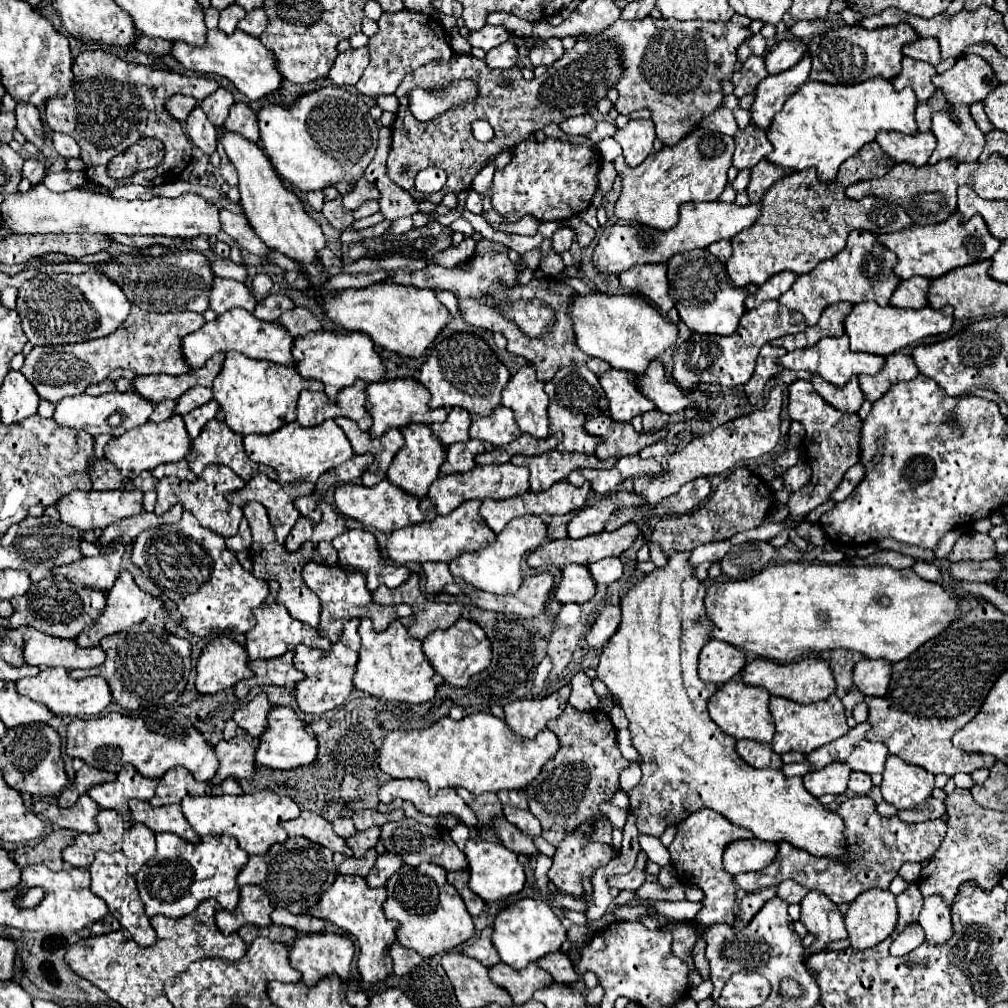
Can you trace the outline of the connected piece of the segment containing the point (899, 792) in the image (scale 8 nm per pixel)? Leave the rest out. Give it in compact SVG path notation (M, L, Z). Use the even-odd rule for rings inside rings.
M889 756L885 762L881 792L885 802L897 810L909 810L921 804L933 792L933 774L925 768L903 762L897 756Z

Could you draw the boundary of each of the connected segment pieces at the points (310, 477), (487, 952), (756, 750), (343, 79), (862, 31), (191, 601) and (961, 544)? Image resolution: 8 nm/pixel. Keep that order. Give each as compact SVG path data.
M325 420L323 424L315 428L303 428L299 426L299 422L291 422L291 424L285 424L281 430L275 430L273 434L267 434L267 436L249 434L243 438L243 446L245 446L247 456L253 462L271 466L277 472L277 482L281 484L287 484L299 478L315 484L323 472L351 460L355 454L351 450L351 444L345 432L335 424L335 420Z
M491 928L481 930L481 934L471 944L467 944L463 948L465 956L479 960L487 968L491 968L491 966L495 966L499 962L499 954L497 954L497 950L495 950L495 946L491 942L491 932L493 932Z
M737 740L737 754L753 768L781 768L783 760L771 752L771 746L757 740Z
M367 46L357 48L357 50L351 48L347 52L341 52L337 56L337 62L329 70L329 80L337 86L355 84L361 78L367 64L369 64L369 48Z
M901 22L897 26L883 26L875 30L867 30L859 24L833 28L825 34L813 36L809 42L809 56L813 64L809 78L827 84L859 84L875 76L883 76L885 80L891 80L901 72L903 44L913 40L917 40L917 34L907 22Z
M183 512L183 518L175 524L137 534L131 560L177 604L183 618L181 626L203 638L217 632L249 632L255 626L251 610L261 606L269 594L267 582L255 578L237 562L235 552L225 546L225 538L201 526L189 512Z
M965 532L949 552L947 560L957 562L957 560L987 560L997 556L995 552L995 542L991 540L989 534L981 532Z

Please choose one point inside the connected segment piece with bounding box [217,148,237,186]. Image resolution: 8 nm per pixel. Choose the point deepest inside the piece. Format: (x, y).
(227, 170)

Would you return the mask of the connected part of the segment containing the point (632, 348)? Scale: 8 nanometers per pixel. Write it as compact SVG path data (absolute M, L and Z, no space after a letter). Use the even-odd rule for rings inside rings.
M591 292L575 296L569 304L577 346L595 358L611 364L611 368L643 374L651 360L659 358L667 348L675 346L677 326L665 320L657 308L647 304L645 298L635 294L603 294Z

